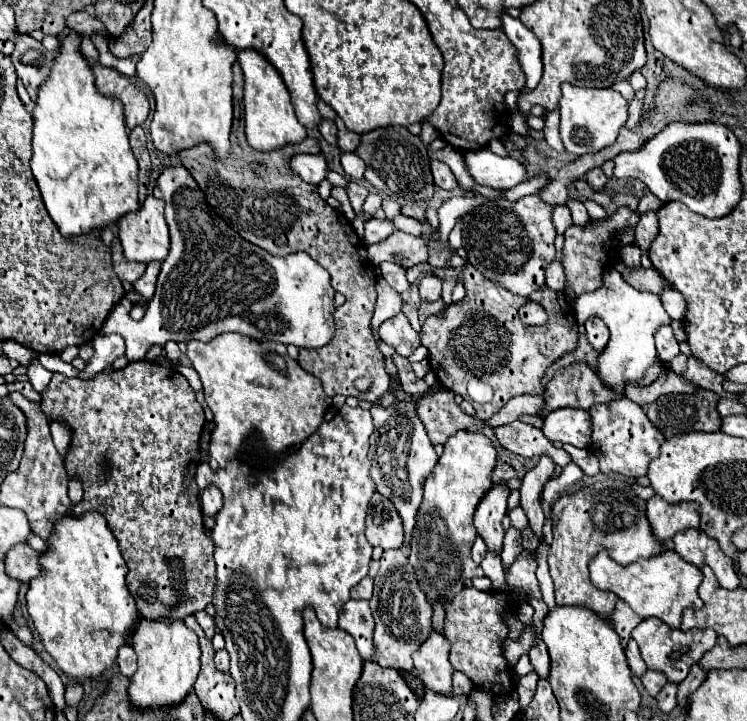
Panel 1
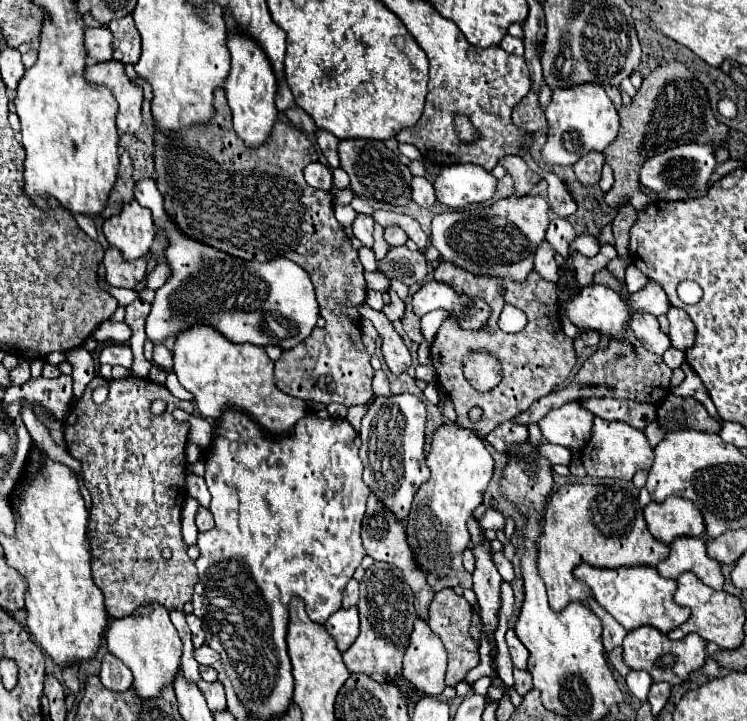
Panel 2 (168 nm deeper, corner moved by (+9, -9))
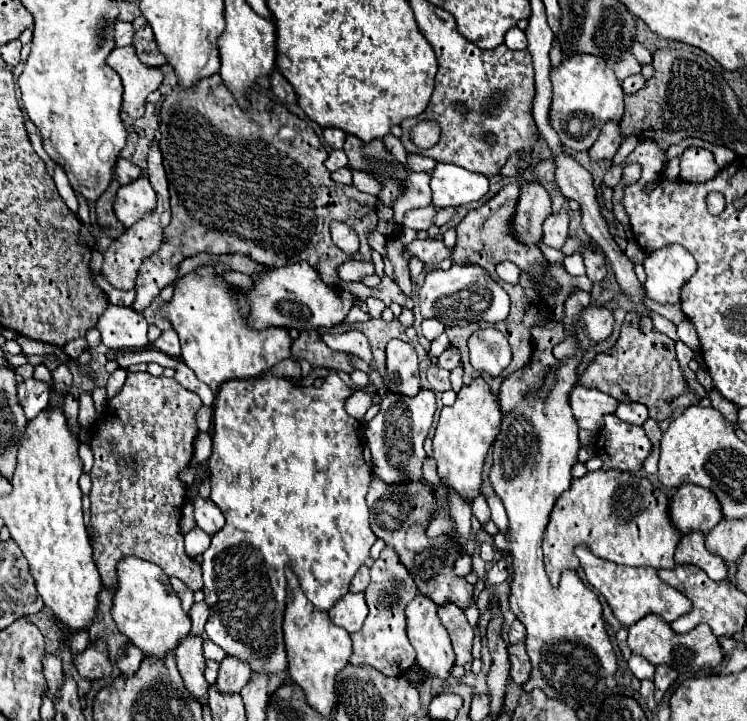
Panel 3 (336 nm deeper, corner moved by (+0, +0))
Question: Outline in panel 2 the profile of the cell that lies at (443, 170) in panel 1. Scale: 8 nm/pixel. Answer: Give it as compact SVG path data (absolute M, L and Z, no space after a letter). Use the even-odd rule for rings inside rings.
M413 177L411 187L413 187L411 197L413 197L413 201L417 205L421 205L421 207L435 205L437 197L435 197L435 189L433 189L433 183L431 181L427 181L425 177Z

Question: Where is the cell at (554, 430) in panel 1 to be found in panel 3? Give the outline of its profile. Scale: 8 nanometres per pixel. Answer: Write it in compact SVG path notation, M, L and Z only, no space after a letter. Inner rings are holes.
M576 384L570 394L570 406L574 410L574 416L580 428L598 432L604 426L602 416L614 414L618 408L618 400L612 398L610 394L600 392L598 388Z

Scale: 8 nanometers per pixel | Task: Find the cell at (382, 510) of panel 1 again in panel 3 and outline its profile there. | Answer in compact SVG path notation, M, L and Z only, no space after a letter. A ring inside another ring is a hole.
M374 476L366 496L366 504L370 508L370 528L380 540L384 540L396 550L402 564L408 568L418 590L424 596L432 598L438 606L450 602L458 608L466 608L472 602L474 586L454 576L454 564L460 552L458 544L462 544L462 540L458 536L456 542L454 538L448 540L446 536L426 536L426 528L436 512L436 498L432 494L434 490L422 480L410 480L404 484L384 484L378 476Z

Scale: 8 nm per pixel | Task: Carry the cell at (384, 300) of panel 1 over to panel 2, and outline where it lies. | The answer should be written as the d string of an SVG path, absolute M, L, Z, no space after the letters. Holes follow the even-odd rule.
M395 291L389 293L391 295L391 303L385 305L381 311L387 315L389 321L399 321L403 317L403 311L405 311L405 303L399 299L399 295Z

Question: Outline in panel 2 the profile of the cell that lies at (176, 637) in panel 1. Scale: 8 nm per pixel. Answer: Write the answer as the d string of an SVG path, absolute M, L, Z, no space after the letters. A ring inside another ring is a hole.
M157 603L145 605L143 609L137 609L129 617L115 619L107 633L105 633L107 649L121 659L123 663L129 665L133 671L133 691L141 699L153 699L159 697L161 691L167 685L173 685L177 673L181 671L181 639L177 629L173 627L169 619L169 611Z

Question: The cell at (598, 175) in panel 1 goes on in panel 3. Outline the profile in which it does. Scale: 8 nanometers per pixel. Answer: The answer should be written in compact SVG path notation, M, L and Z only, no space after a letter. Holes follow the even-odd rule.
M608 120L604 124L598 140L590 148L590 156L592 156L592 160L612 160L612 156L616 154L616 150L618 150L620 144L622 144L620 122Z

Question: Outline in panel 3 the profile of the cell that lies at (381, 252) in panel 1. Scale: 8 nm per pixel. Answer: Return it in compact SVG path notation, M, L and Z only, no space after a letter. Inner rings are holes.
M414 240L406 246L414 256L418 256L424 264L440 264L444 258L452 256L452 250L444 246L444 242L440 240Z

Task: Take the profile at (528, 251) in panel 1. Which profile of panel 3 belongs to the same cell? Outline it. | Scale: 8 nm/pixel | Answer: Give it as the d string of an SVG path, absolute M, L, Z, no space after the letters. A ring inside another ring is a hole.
M540 182L524 184L514 216L514 232L522 244L536 244L542 240L542 222L552 212L550 196Z

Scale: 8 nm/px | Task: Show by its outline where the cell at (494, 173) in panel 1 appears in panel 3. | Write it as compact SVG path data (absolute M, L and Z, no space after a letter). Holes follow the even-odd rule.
M438 162L432 170L432 206L462 206L480 200L488 192L488 178L468 172L456 164Z

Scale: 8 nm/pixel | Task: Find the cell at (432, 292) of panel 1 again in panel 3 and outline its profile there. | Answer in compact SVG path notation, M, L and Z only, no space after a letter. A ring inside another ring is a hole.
M452 264L450 270L430 270L420 290L422 318L436 318L446 328L468 326L472 322L502 322L508 316L510 300L504 288L476 264Z

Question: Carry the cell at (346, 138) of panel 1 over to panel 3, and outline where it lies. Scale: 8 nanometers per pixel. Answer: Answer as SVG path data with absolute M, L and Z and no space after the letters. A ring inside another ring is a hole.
M324 128L324 140L326 140L326 144L330 146L330 148L334 148L334 150L340 150L342 146L344 146L344 138L346 138L346 134L342 132L342 130L338 130L338 128Z

